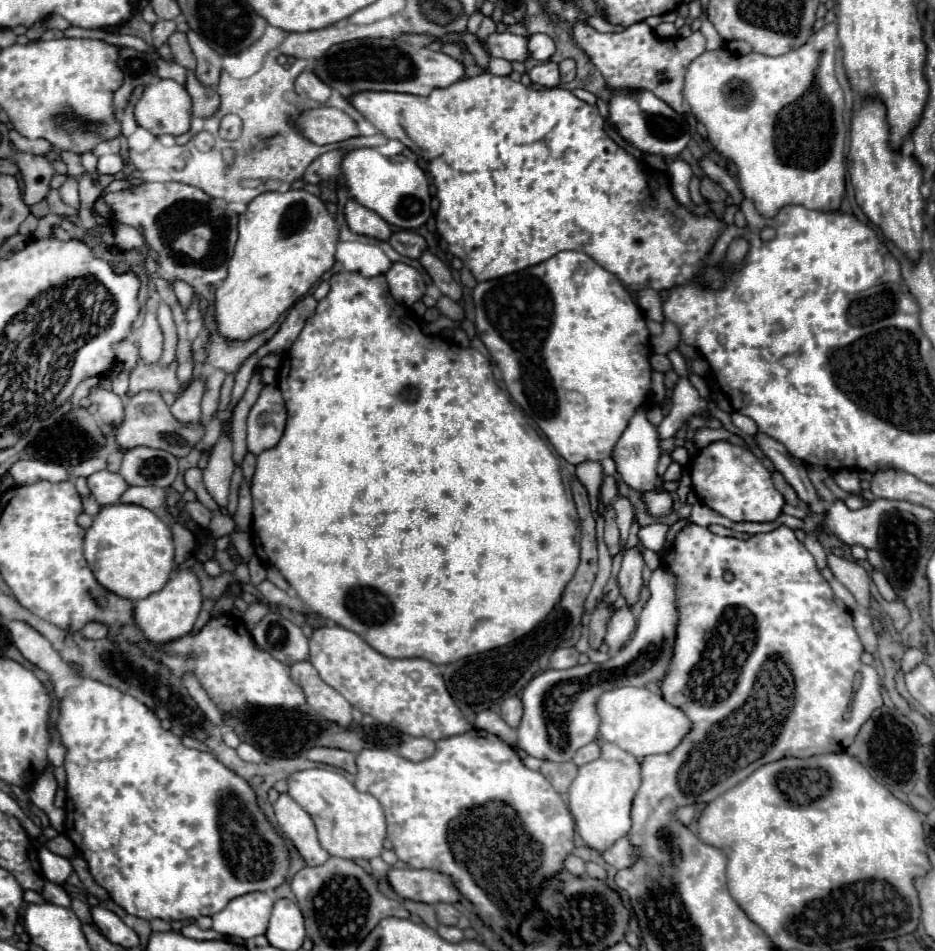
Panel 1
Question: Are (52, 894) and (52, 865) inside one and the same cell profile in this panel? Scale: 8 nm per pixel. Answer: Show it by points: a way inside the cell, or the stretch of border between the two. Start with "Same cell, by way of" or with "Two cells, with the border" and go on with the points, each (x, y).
Two cells, with the border (44, 879), (48, 879), (48, 881), (52, 881), (52, 883), (57, 883), (58, 885), (66, 885)

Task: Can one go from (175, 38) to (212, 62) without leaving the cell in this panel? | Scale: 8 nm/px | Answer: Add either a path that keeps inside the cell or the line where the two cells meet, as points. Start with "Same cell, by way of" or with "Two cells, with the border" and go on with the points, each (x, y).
Two cells, with the border (187, 34), (190, 47), (192, 48), (192, 53), (195, 55), (197, 61), (197, 67), (196, 69), (194, 69), (193, 72)

